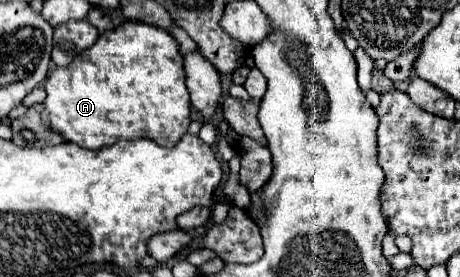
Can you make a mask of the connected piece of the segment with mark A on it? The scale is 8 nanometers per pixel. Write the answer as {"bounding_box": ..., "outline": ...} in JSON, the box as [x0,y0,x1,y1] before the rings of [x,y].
{"bounding_box":[41,22,191,150],"outline":[[[123,22],[117,26],[117,30],[103,32],[99,40],[107,40],[107,44],[95,44],[95,48],[89,52],[75,56],[69,66],[49,72],[45,80],[47,98],[41,116],[43,124],[61,134],[65,140],[89,150],[111,146],[117,140],[137,138],[155,140],[165,148],[175,146],[191,122],[191,102],[185,86],[183,56],[179,52],[177,40],[167,30],[153,28],[143,22]]]}

